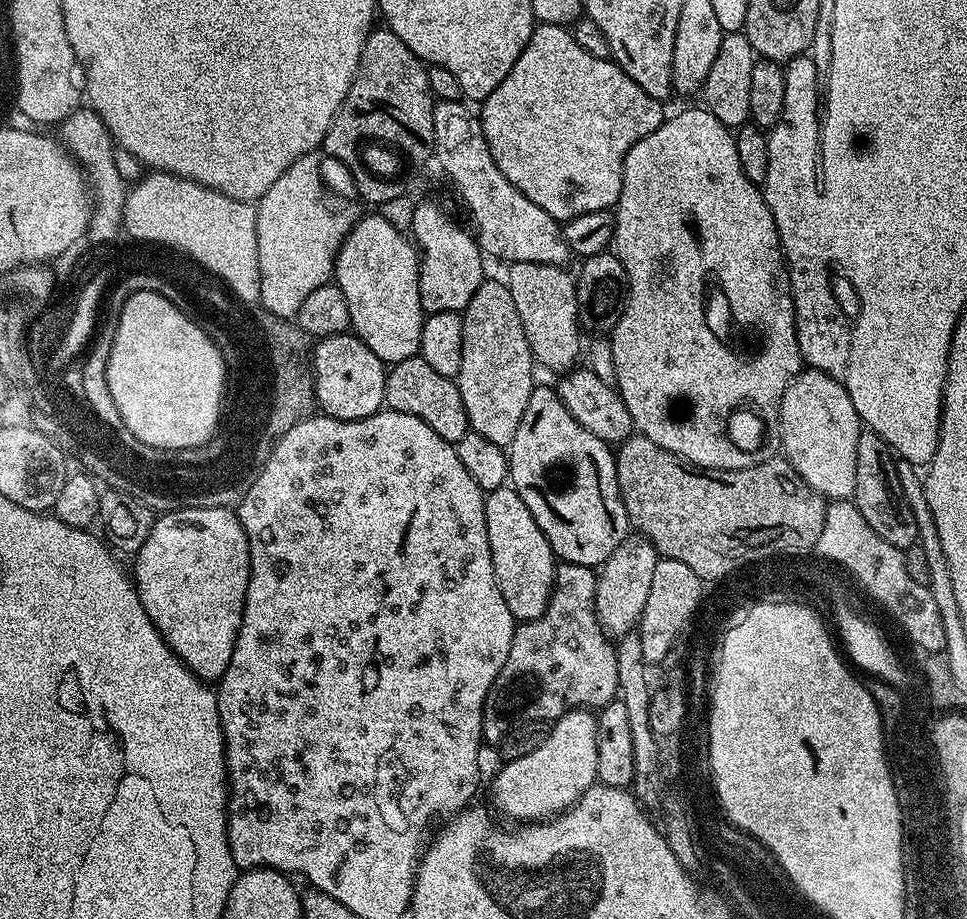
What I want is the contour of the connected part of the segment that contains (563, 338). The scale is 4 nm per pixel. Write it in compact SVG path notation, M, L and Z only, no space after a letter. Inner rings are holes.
M518 262L507 265L506 283L517 306L518 316L529 340L535 363L555 374L564 374L581 359L580 311L576 305L576 281L567 267L540 265L538 262Z

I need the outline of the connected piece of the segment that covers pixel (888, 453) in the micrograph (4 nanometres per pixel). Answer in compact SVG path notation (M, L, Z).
M861 431L858 438L857 470L855 471L854 492L851 499L858 506L862 518L870 522L870 530L878 538L886 538L890 546L901 550L908 548L918 540L918 522L914 510L904 501L900 491L900 481L896 479L897 457L888 443L882 440L877 432Z

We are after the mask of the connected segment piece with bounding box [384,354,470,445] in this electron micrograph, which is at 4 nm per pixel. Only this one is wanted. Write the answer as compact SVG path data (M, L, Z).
M418 354L387 369L384 402L391 411L422 418L422 422L426 422L426 426L430 426L434 434L446 438L446 442L451 444L456 445L470 431L457 381L451 376L438 374L438 370L430 367L430 362L426 362Z

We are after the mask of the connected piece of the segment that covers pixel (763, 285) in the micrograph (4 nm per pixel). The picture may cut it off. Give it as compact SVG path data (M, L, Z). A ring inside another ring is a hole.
M697 106L697 108L688 108L688 109L686 109L686 110L685 110L685 112L680 112L680 113L678 113L678 114L677 114L677 116L672 116L672 115L669 115L669 116L668 116L668 117L667 117L667 119L665 119L665 121L664 121L664 123L662 123L662 124L660 124L660 125L659 125L659 126L658 126L658 130L654 130L654 131L653 131L653 132L651 132L651 134L650 134L650 135L649 135L649 136L647 136L647 138L646 138L646 139L644 139L644 140L640 140L640 141L638 141L638 142L637 142L637 143L636 143L636 144L635 144L635 145L634 145L634 147L632 147L632 148L631 148L631 149L630 149L630 150L629 150L629 151L628 151L628 153L627 153L627 154L626 154L626 158L625 158L625 159L624 159L624 169L623 169L623 170L622 170L622 190L621 190L621 191L620 191L620 200L619 200L619 201L618 201L618 202L617 202L617 203L616 203L616 207L615 207L615 209L614 209L614 215L615 215L615 218L616 218L616 234L615 234L615 237L614 237L614 251L615 251L615 253L616 253L616 255L617 255L617 256L619 256L619 257L620 257L620 261L621 261L621 262L622 262L622 266L623 266L623 267L624 267L624 269L625 269L625 270L626 270L626 274L627 274L627 275L628 275L628 301L627 301L627 302L626 302L626 306L625 306L625 307L624 307L624 313L623 313L623 314L622 314L622 318L621 318L621 319L620 319L620 321L618 321L618 323L617 323L617 324L616 324L616 326L615 326L615 328L613 328L613 329L612 329L612 331L611 331L611 333L610 333L610 341L611 341L611 343L612 343L612 348L613 348L613 356L614 356L614 370L615 370L615 371L616 371L616 384L615 384L615 389L616 389L616 391L617 391L617 392L619 392L619 393L620 393L620 397L621 397L621 398L622 398L622 402L626 402L626 410L630 410L630 418L631 418L631 419L632 419L632 422L633 422L633 425L634 425L634 428L635 428L635 431L636 431L636 432L637 432L637 433L639 433L639 435L641 435L641 436L645 436L645 437L646 437L646 438L650 438L650 442L654 442L654 443L655 443L655 444L657 444L657 445L658 445L658 446L662 446L662 450L670 450L670 454L674 454L674 455L675 455L675 456L678 456L678 457L680 457L680 459L681 459L681 460L683 460L683 461L685 461L685 462L687 462L687 463L689 463L689 464L691 464L691 465L693 465L693 466L695 466L695 467L697 467L697 468L702 468L702 469L706 469L706 468L717 468L717 469L718 469L718 470L742 470L742 469L743 469L743 468L749 468L749 467L750 467L750 466L754 466L754 465L755 465L755 464L761 464L761 463L762 463L762 462L766 462L766 461L767 461L767 460L771 460L771 459L772 459L772 457L773 457L773 456L775 456L775 455L777 455L777 453L779 453L779 452L780 452L780 451L781 451L781 442L780 442L780 403L781 403L781 402L782 402L782 400L783 400L783 394L784 394L784 391L785 391L785 390L787 390L787 388L788 388L788 384L789 384L789 383L791 383L791 381L792 381L792 380L793 380L793 379L795 379L795 377L796 377L796 376L797 376L797 375L799 375L799 373L800 373L800 372L801 372L801 371L802 371L802 361L801 361L801 358L800 358L800 347L799 347L799 346L798 346L798 338L797 338L797 337L796 337L796 307L795 307L795 306L794 306L794 302L793 302L793 301L792 301L792 300L791 300L791 299L790 299L790 298L788 298L788 297L791 297L791 295L792 295L792 283L791 283L791 282L790 282L790 278L789 278L789 277L788 277L788 266L787 266L787 263L786 263L786 261L785 261L785 258L784 258L784 249L783 249L783 248L781 248L781 247L780 247L780 235L779 235L779 234L778 234L778 230L777 230L777 229L776 229L776 223L775 223L775 222L774 222L774 218L773 218L773 217L772 217L772 211L771 211L771 210L770 210L770 206L766 206L766 202L765 202L765 201L764 201L764 194L763 194L763 191L761 191L761 189L760 189L760 188L759 188L759 187L758 187L758 186L757 186L757 184L755 184L755 183L754 183L754 181L753 181L753 180L751 180L751 179L750 179L750 178L746 178L746 174L745 174L745 173L744 173L744 171L743 171L743 170L742 170L742 162L741 162L741 161L740 161L740 159L739 159L739 158L738 158L738 150L737 150L737 149L736 149L736 137L735 137L735 135L733 135L733 133L732 133L732 132L731 132L731 131L730 131L730 129L729 129L729 128L727 128L727 127L726 127L726 126L725 126L725 125L724 125L724 124L723 124L723 123L722 123L722 122L718 122L718 118L714 118L714 114L710 114L710 113L709 113L709 112L708 112L708 109L707 109L707 108L705 108L705 107L703 107L703 106ZM708 296L728 296L728 304L729 304L729 306L730 306L730 307L732 307L732 308L736 308L736 316L737 316L737 318L738 318L738 319L740 319L740 324L741 324L741 326L742 326L742 327L744 327L744 328L748 328L748 327L750 327L750 326L751 326L751 324L757 324L757 326L758 326L758 327L760 327L760 328L772 328L772 330L773 330L773 334L772 334L772 345L770 345L770 346L769 346L769 348L756 348L756 349L754 349L754 350L753 350L753 352L751 352L751 350L750 350L750 349L748 349L748 347L750 347L750 346L751 346L751 344L752 344L752 340L751 340L751 338L750 338L750 337L748 337L748 336L744 336L744 337L742 337L742 338L741 338L741 340L740 340L740 344L741 344L741 346L742 346L742 347L744 347L744 349L742 349L742 350L741 350L741 352L735 352L735 350L734 350L734 349L732 349L732 348L728 348L728 347L727 347L727 346L726 346L726 345L725 345L725 344L724 344L724 343L723 343L723 342L722 342L722 341L720 341L720 340L719 340L719 338L718 338L718 337L717 337L717 336L716 336L716 334L715 334L715 332L714 332L714 331L713 331L713 330L712 330L712 320L716 320L716 319L718 319L718 318L719 318L719 316L720 316L720 312L719 312L719 310L718 310L718 309L716 309L716 308L711 308L711 306L710 306L710 305L708 305ZM768 296L784 296L784 298L788 298L788 299L785 299L785 300L784 300L784 312L783 312L783 310L782 310L782 309L780 309L780 308L771 308L771 306L770 306L770 305L768 305L768 304L764 304L764 303L766 303L766 302L767 302L767 300L768 300Z

